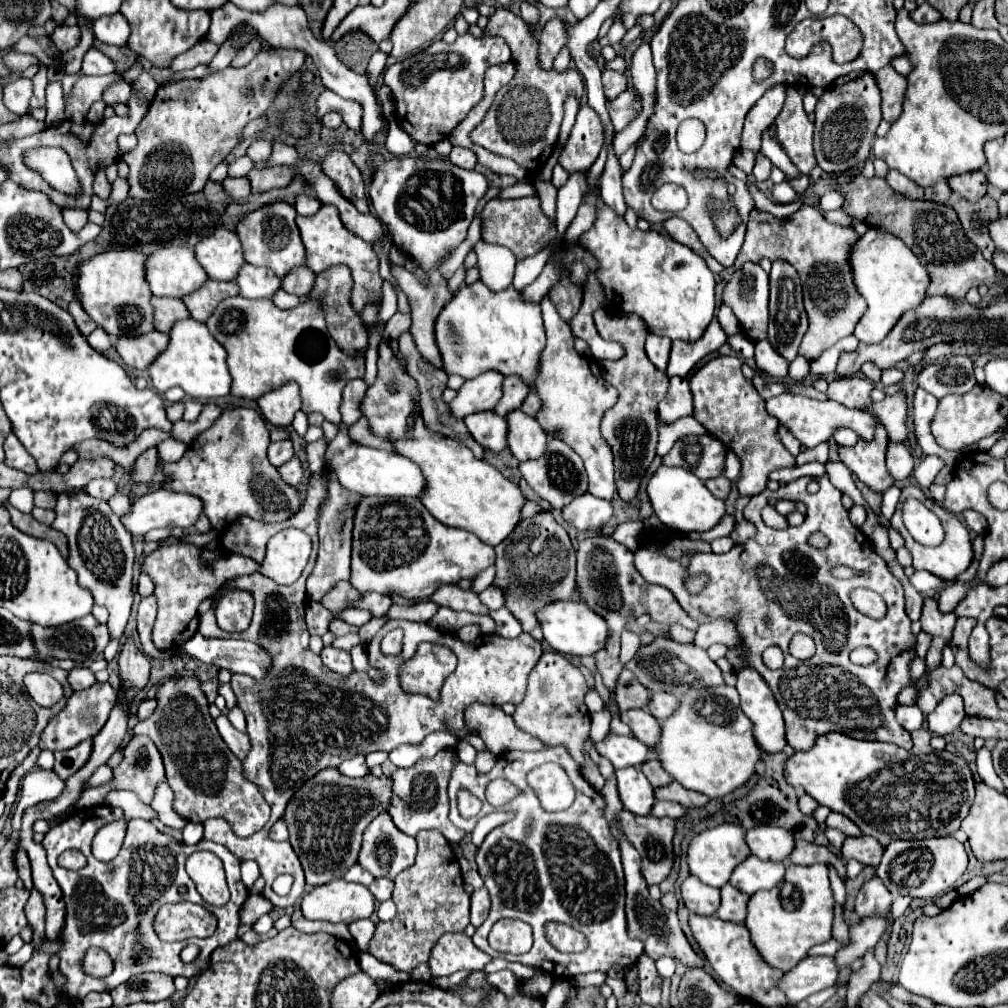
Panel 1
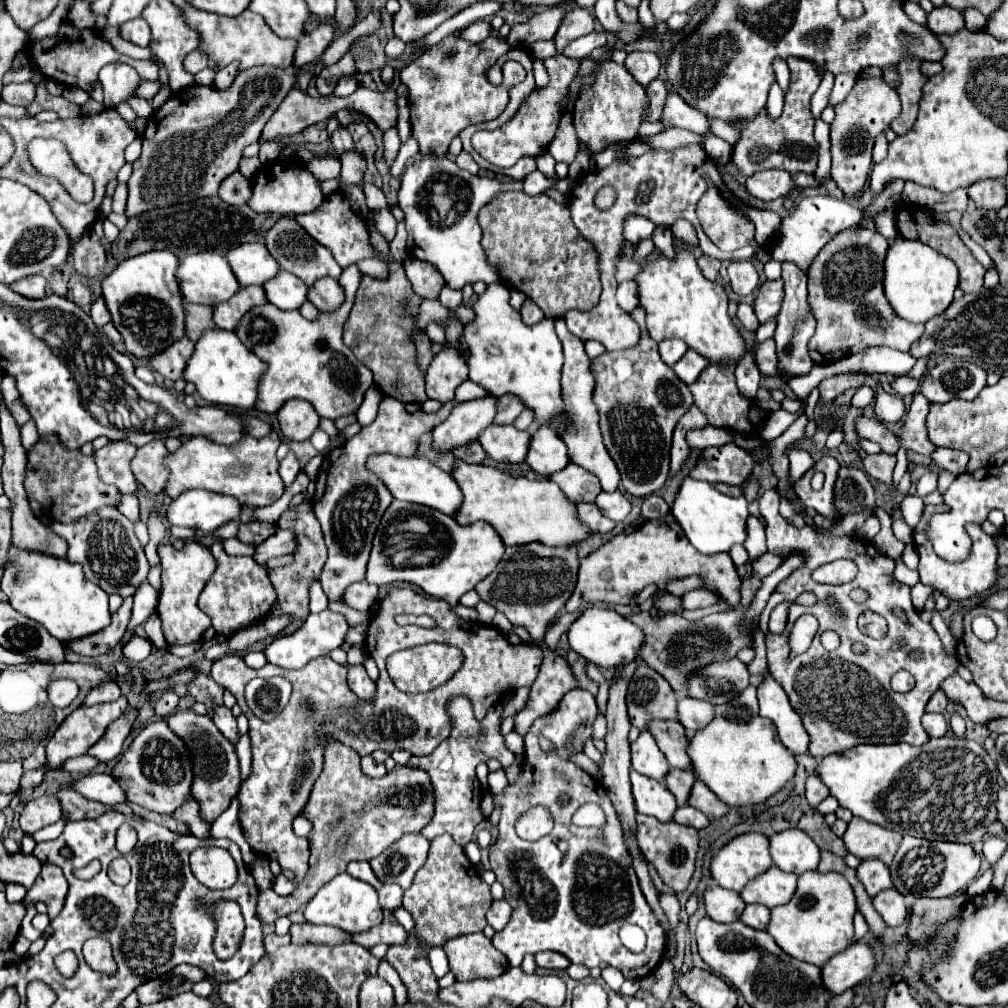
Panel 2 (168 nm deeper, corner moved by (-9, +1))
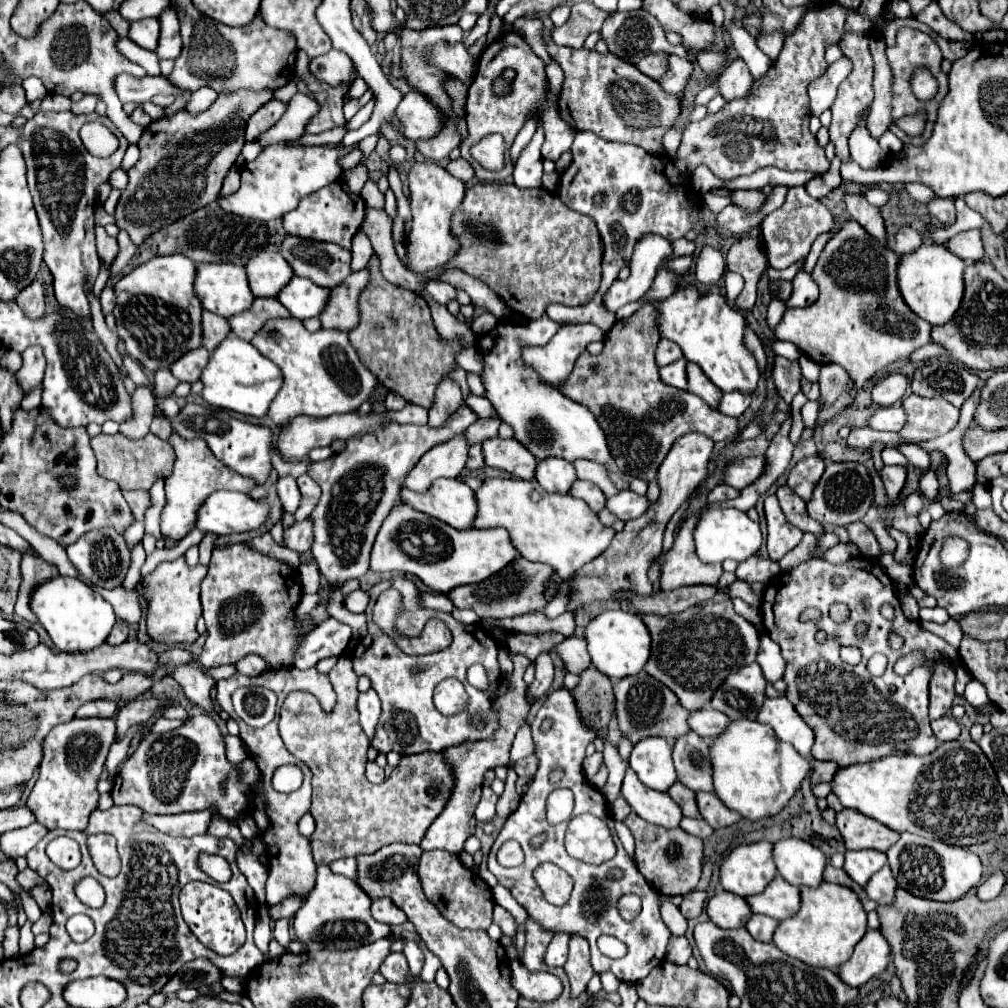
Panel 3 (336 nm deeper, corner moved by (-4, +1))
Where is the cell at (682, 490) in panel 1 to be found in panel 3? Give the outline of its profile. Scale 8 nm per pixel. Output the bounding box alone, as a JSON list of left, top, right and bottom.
[694,508,762,562]

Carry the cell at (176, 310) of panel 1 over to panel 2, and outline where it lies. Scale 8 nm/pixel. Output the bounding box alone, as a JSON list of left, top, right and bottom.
[183,302,215,342]

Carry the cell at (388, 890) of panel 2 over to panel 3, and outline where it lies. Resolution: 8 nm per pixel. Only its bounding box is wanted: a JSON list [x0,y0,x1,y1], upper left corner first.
[372,898,408,926]

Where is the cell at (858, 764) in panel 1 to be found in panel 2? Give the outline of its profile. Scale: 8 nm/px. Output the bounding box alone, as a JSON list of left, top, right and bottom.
[817,738,999,844]

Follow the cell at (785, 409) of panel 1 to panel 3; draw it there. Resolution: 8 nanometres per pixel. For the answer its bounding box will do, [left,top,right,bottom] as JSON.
[898,444,932,470]

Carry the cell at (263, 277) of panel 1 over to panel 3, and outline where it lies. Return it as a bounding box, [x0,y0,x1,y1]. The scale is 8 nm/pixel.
[278,278,330,320]

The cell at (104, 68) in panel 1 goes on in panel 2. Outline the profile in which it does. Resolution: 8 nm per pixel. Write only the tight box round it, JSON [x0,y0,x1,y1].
[99,62,139,108]

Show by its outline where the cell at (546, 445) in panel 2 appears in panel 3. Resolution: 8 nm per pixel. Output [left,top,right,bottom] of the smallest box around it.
[536,458,576,494]

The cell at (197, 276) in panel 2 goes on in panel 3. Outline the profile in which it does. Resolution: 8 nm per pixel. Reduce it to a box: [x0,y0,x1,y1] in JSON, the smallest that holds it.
[196,264,256,318]

